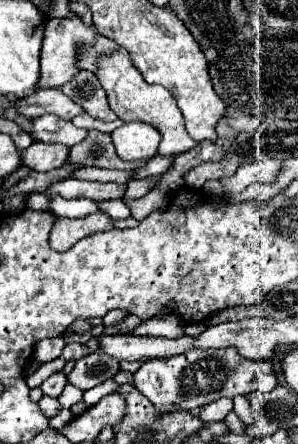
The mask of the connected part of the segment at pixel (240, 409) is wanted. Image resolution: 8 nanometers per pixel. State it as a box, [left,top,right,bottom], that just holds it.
[234,395,254,425]

